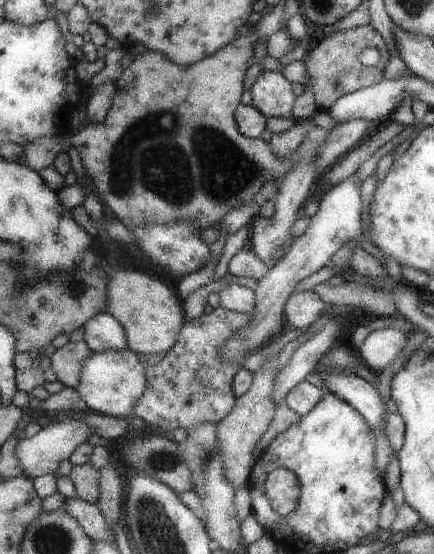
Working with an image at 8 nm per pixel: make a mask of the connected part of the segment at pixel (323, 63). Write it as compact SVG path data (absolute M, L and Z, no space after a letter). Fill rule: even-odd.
M372 25L352 28L352 30L340 30L326 36L326 38L322 38L319 42L314 42L314 46L306 52L303 60L308 72L306 86L314 94L317 109L328 111L334 105L334 102L337 102L345 95L379 84L384 79L383 72L390 58L384 38ZM370 47L378 50L380 60L374 66L364 66L359 61L359 57L362 51Z

